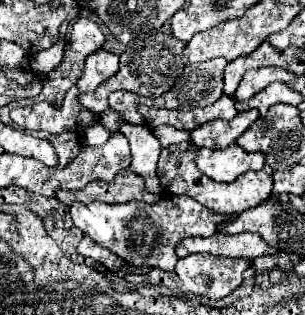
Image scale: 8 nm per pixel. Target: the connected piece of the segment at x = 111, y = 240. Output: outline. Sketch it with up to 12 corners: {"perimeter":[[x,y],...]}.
{"perimeter":[[189,196],[73,202],[75,226],[133,266],[173,270],[175,246],[229,216]]}

